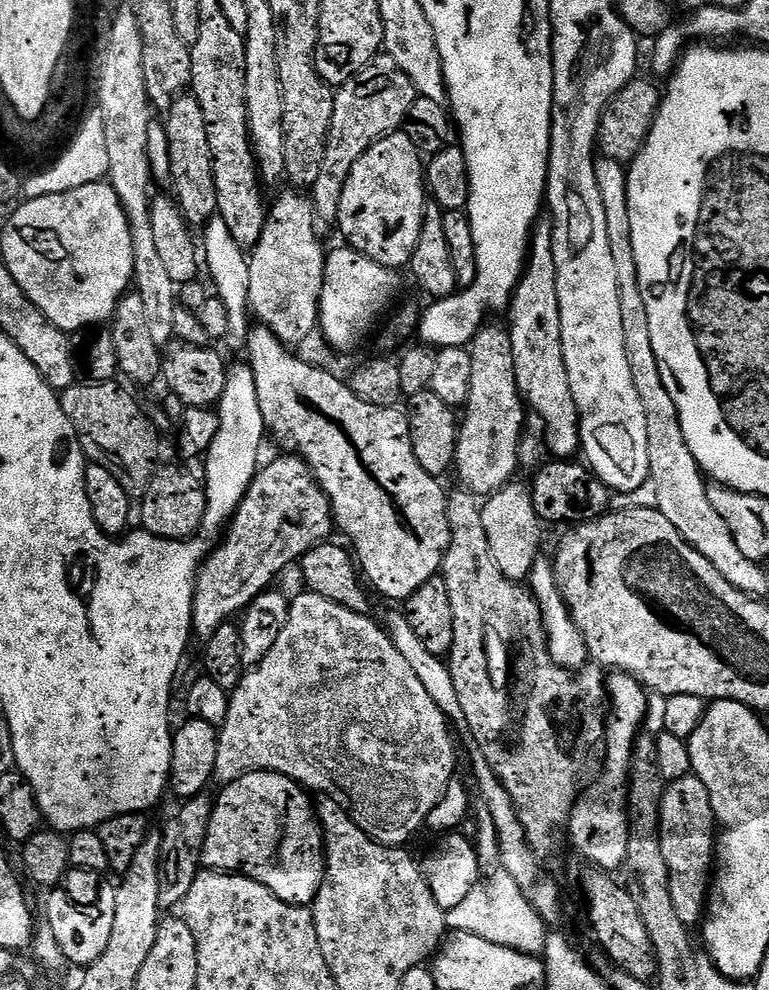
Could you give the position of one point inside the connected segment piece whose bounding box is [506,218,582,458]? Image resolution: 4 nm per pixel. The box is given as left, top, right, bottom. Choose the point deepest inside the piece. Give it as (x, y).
(534, 323)

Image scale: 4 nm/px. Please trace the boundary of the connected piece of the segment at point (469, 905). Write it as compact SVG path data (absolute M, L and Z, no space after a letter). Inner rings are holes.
M495 869L487 876L472 888L461 904L445 913L445 927L452 932L472 933L496 945L541 955L549 933L548 926L537 914L525 890L504 869Z

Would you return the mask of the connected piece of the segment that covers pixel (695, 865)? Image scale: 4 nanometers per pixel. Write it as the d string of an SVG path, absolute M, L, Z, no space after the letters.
M695 774L683 776L667 785L660 807L660 845L670 870L670 896L678 918L689 926L705 919L710 893L710 877L714 872L714 853L718 845L718 821L708 787Z

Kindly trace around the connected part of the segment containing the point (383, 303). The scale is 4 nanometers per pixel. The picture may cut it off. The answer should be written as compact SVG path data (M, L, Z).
M347 246L327 253L318 326L334 351L350 352L365 338L380 314L393 302L400 288L399 276L395 269L382 267Z

